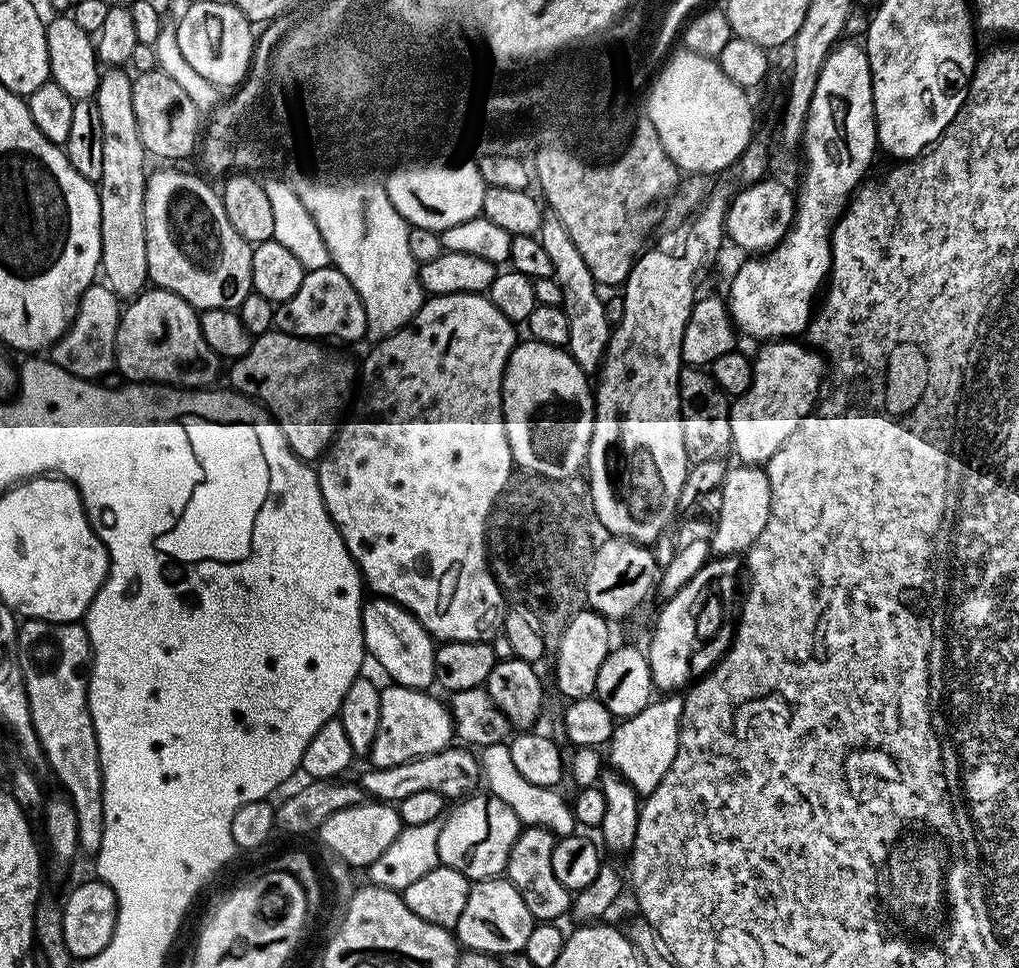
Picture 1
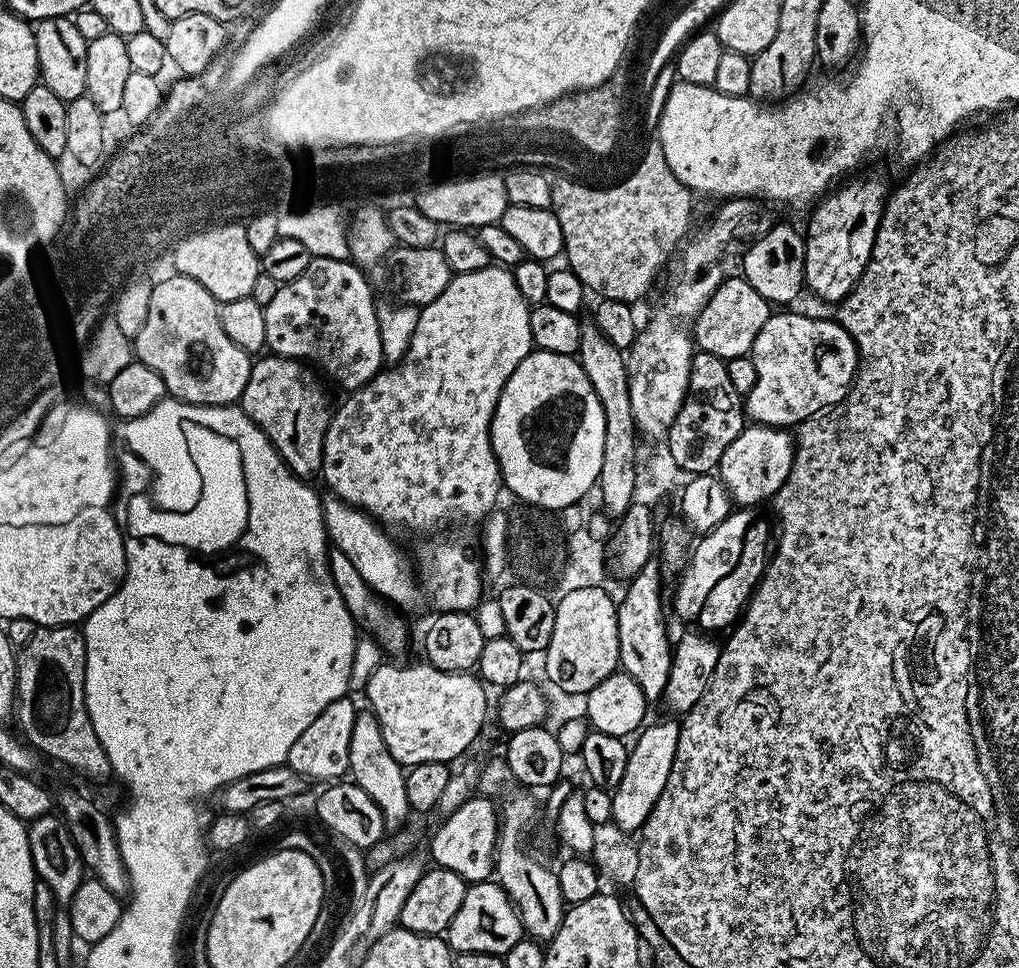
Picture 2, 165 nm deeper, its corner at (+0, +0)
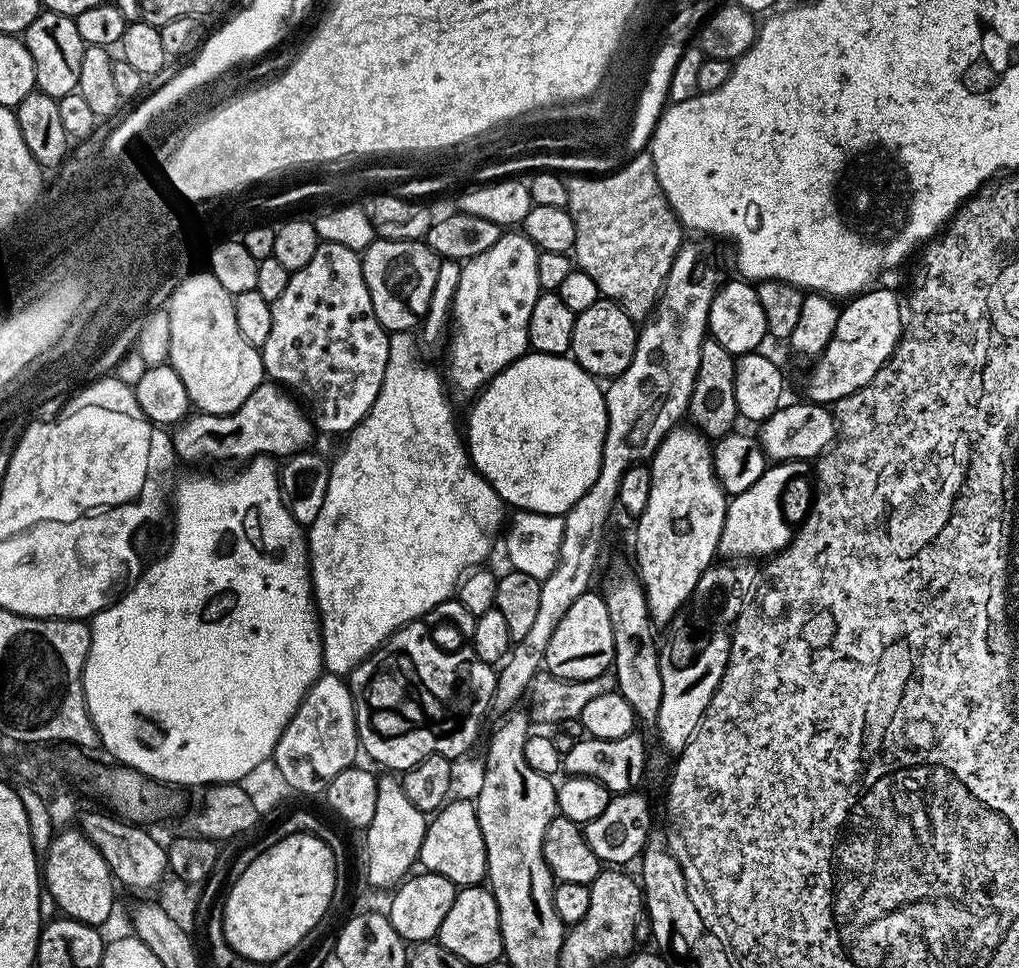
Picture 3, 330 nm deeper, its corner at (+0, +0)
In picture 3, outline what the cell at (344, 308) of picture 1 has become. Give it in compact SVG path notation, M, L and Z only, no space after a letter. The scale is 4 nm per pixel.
M322 242L318 250L314 250L314 258L289 275L282 298L272 303L270 335L266 337L262 349L264 370L269 381L298 393L313 425L319 431L321 428L324 432L347 434L358 426L358 422L362 422L370 406L374 406L378 390L382 390L388 338L389 333L384 331L374 314L370 290L366 290L361 253L338 242Z

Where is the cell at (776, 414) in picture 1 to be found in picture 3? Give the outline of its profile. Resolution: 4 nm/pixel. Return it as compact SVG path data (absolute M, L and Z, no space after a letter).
M876 286L845 304L848 305L840 308L838 326L826 350L811 365L807 399L813 404L835 405L837 400L869 384L874 374L878 374L878 370L882 370L884 363L892 357L904 335L906 320L903 315L900 317L900 300L890 289Z

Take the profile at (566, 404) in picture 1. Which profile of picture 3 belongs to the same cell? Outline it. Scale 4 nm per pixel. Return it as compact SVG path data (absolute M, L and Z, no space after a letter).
M529 351L517 358L510 366L506 366L506 370L502 370L480 389L478 395L473 399L477 400L473 402L472 409L468 412L468 432L466 428L468 459L472 461L473 468L478 469L482 474L482 478L486 478L486 482L490 482L490 486L494 486L494 490L500 495L505 505L512 507L513 504L513 509L525 512L563 516L564 513L572 509L574 502L578 502L578 498L582 498L582 494L586 494L586 490L590 490L590 486L594 486L594 478L598 478L598 470L602 462L604 435L608 429L608 411L604 401L605 389L599 388L596 384L599 384L597 377L590 375L586 370L582 370L582 366L578 366L576 361L567 355L551 356L550 354Z

